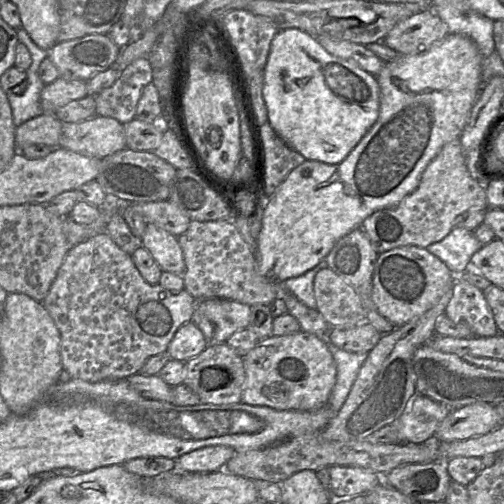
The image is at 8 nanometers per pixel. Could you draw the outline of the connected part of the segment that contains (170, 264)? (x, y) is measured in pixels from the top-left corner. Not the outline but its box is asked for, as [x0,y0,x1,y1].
[141,223,185,276]

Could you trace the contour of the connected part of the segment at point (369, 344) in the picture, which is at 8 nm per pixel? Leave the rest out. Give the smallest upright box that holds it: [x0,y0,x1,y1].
[329,322,381,354]

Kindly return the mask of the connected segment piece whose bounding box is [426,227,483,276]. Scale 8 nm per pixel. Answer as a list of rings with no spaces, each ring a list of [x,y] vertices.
[[[454,227],[445,238],[430,244],[426,249],[443,261],[455,276],[459,276],[471,269],[471,257],[482,246],[483,244],[475,237],[474,231]]]

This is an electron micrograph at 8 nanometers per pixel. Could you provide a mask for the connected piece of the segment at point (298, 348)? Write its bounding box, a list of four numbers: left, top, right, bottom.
[241,330,336,410]

